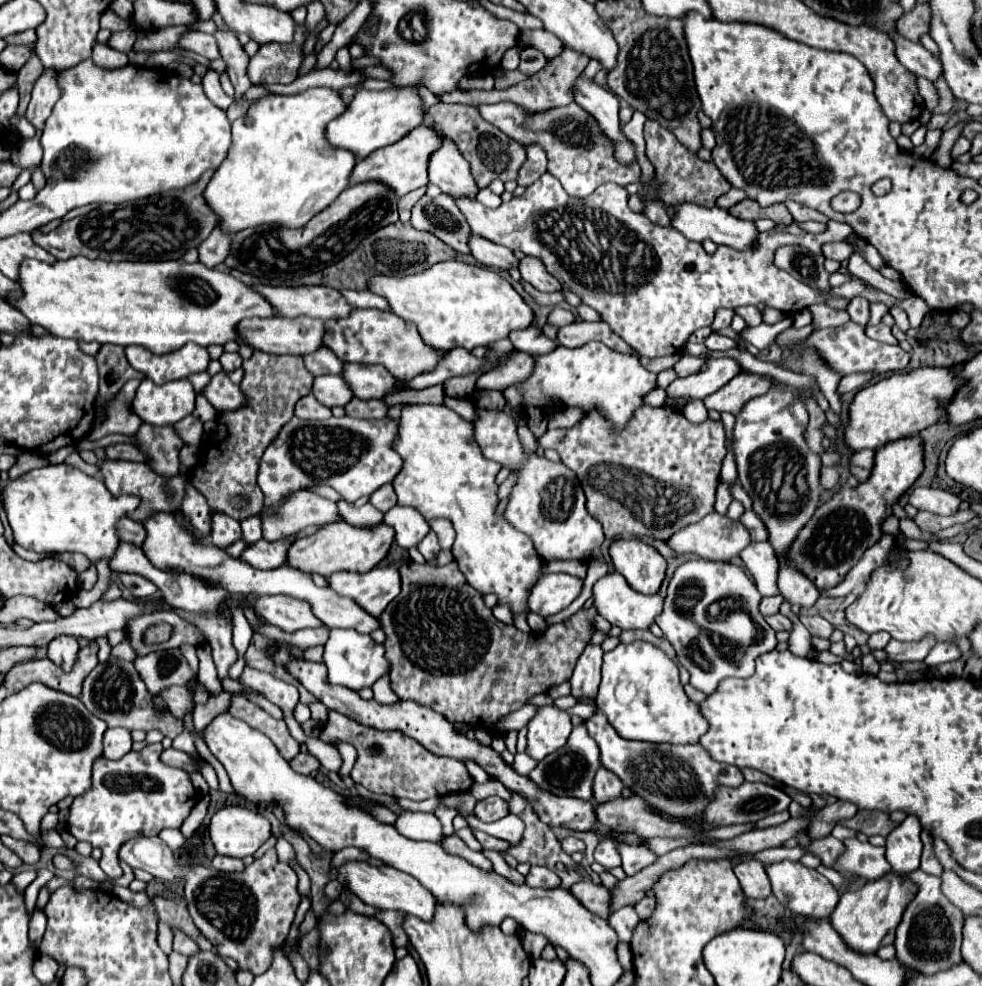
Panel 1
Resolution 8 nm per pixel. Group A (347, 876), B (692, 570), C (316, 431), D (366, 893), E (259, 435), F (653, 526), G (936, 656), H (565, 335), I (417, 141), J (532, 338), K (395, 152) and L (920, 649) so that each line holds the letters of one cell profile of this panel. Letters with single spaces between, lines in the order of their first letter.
A D
B
C
E
F
G
H
I K
J
L

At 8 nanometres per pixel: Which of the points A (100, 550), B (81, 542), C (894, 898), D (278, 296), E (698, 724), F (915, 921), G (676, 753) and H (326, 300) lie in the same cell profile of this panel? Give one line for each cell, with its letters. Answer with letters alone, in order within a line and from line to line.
A B
C
D H
E
F
G

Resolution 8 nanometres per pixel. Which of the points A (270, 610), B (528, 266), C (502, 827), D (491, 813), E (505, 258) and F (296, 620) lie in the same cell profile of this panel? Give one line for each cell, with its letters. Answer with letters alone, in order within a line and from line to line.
A F
B
C
D
E

